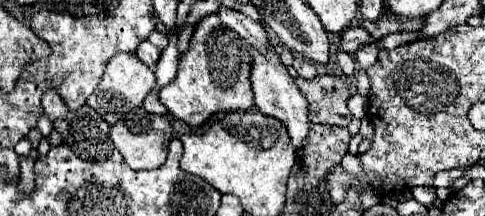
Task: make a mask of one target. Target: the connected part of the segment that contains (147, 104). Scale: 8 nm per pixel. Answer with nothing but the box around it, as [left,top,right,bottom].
[142,86,168,115]

